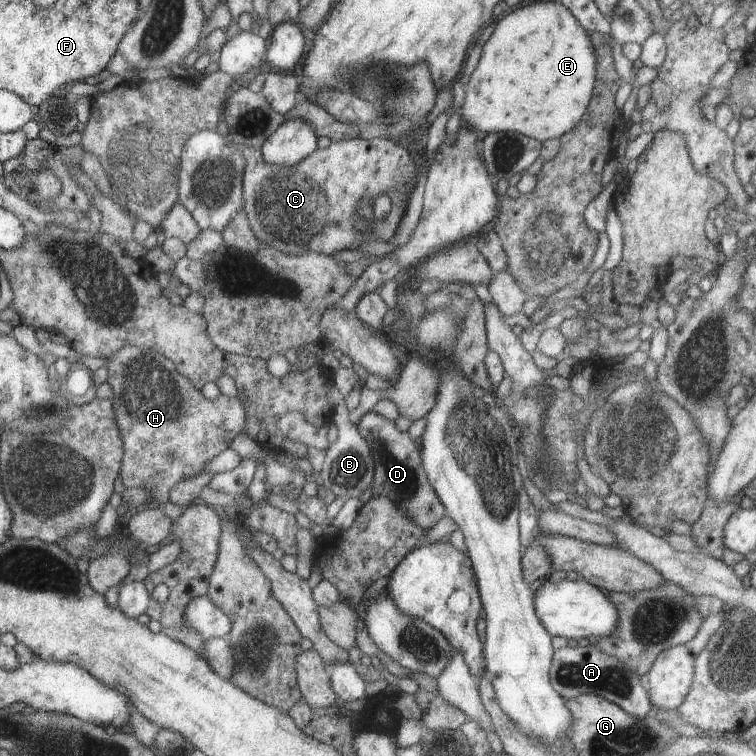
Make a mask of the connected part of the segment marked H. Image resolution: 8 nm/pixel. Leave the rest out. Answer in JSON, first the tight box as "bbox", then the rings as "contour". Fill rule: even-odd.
{"bbox":[106,345,245,506],"contour":[[[127,345],[117,353],[113,353],[106,360],[108,370],[108,384],[112,387],[113,403],[117,426],[120,428],[121,438],[124,440],[124,460],[121,462],[122,483],[128,489],[133,487],[149,487],[153,498],[160,506],[169,502],[170,491],[175,484],[198,475],[203,467],[218,454],[226,451],[232,442],[245,429],[245,408],[240,400],[220,394],[213,402],[220,404],[220,414],[214,420],[198,422],[198,404],[192,402],[211,402],[206,400],[200,390],[196,390],[193,383],[184,375],[177,372],[177,367],[168,355],[158,353],[153,349],[140,350],[137,345]]]}

